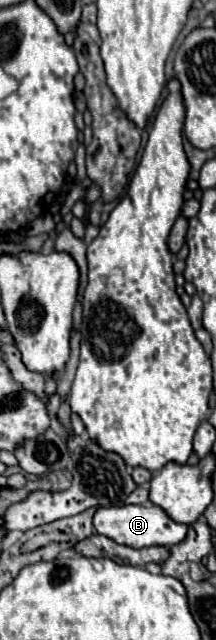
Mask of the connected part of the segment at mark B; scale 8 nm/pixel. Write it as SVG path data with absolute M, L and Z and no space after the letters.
M119 505L119 507L99 507L93 515L93 527L99 535L109 537L111 541L127 547L151 547L151 545L161 545L161 547L171 547L181 543L187 535L187 525L175 523L161 511L157 505Z

